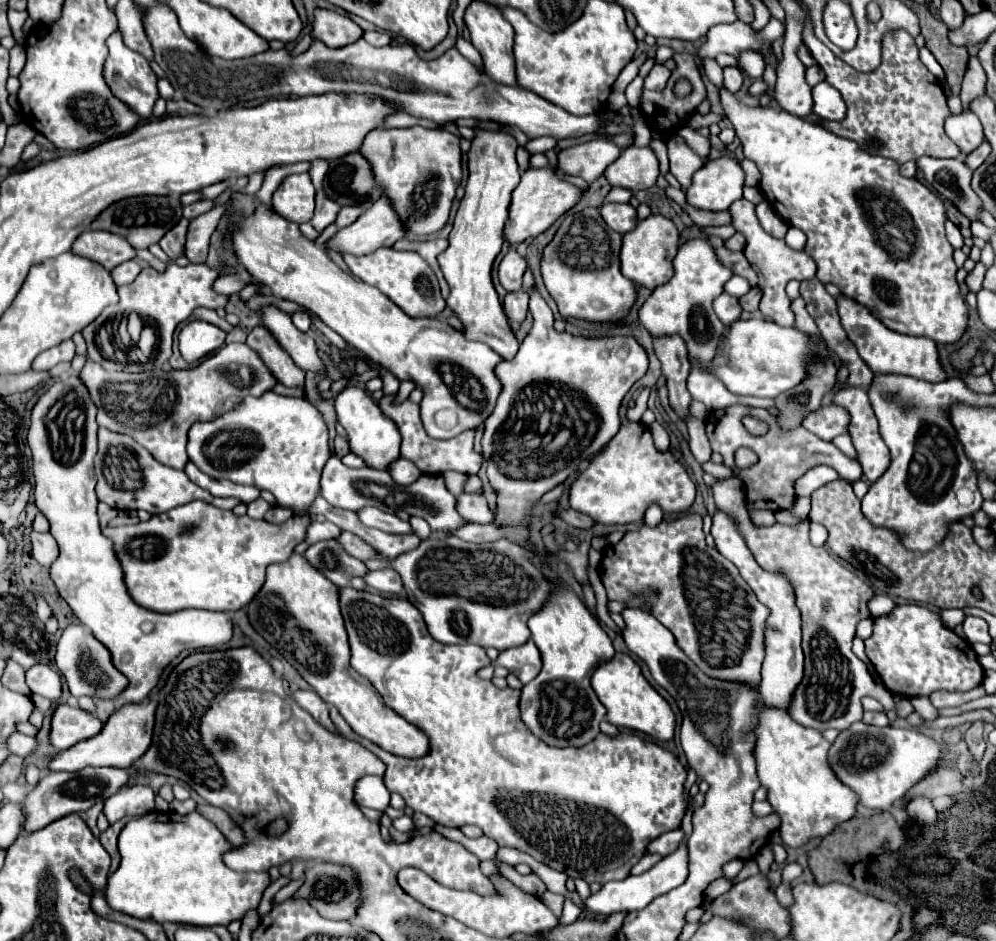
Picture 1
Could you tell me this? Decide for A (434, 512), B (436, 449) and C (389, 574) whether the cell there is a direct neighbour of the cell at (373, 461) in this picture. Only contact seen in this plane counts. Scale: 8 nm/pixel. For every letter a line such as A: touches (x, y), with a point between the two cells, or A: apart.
A: touches (377, 469)
B: touches (395, 424)
C: apart

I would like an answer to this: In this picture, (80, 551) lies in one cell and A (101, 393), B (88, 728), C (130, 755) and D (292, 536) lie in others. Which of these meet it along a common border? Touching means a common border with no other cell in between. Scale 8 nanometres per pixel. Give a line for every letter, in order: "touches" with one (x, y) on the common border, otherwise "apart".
A: touches (89, 398)
B: apart
C: touches (132, 702)
D: touches (143, 605)

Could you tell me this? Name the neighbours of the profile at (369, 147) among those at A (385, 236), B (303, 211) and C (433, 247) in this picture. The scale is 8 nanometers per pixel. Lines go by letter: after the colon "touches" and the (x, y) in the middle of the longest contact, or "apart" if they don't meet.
A: touches (396, 212)
B: apart
C: touches (416, 238)

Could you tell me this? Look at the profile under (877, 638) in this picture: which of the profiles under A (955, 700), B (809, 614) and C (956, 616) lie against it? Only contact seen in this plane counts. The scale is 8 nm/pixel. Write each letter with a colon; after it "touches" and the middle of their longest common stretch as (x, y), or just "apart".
A: touches (954, 690)
B: touches (887, 688)
C: touches (944, 623)

